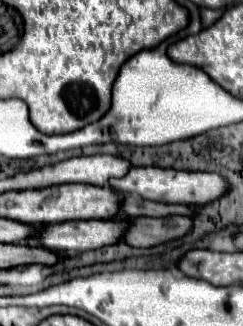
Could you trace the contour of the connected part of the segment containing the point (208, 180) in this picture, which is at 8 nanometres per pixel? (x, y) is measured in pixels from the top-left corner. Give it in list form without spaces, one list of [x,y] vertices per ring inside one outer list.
[[[132,168],[122,178],[110,178],[108,182],[118,192],[140,194],[146,200],[164,202],[164,204],[200,204],[212,202],[224,194],[224,178],[214,172],[186,172],[172,168]]]

